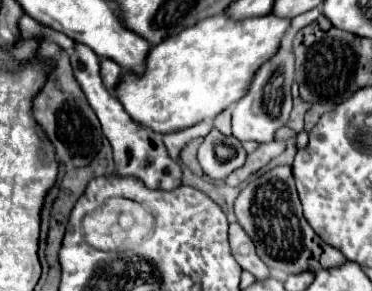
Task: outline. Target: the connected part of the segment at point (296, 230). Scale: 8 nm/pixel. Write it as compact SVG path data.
M275 166L269 172L253 178L235 200L235 216L247 236L251 236L259 258L271 270L299 274L305 270L339 268L343 262L347 262L347 258L339 250L325 244L303 218L291 166Z

